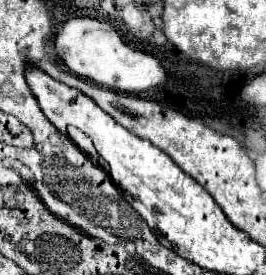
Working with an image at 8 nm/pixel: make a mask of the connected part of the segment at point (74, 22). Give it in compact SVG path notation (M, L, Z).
M72 17L62 23L56 31L54 49L74 75L120 93L142 93L168 79L168 73L154 55L130 49L110 23L98 19Z

